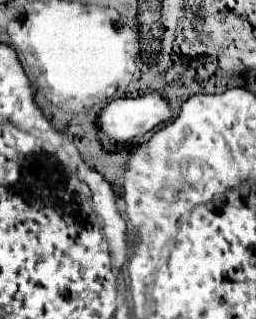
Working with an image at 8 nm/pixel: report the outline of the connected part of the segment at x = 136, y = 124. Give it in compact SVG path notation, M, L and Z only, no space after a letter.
M158 93L124 97L108 103L94 119L94 127L112 141L132 141L170 119L172 111Z

